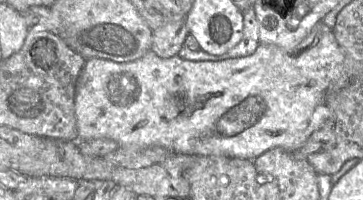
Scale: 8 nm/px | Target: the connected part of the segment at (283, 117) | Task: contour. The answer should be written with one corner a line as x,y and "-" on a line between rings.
322,21
317,22
309,34
293,48
284,49
275,44
260,43
253,54
239,58
220,61
190,61
177,55
170,58
160,58
152,50
131,62
89,58
86,59
76,85
75,115
79,141
107,138
116,141
119,146
160,146
178,154
229,156
250,160
254,160
264,152
277,147
289,152
295,152
306,143
310,135
330,116
334,109
335,99
347,83
345,54
338,45
332,29

